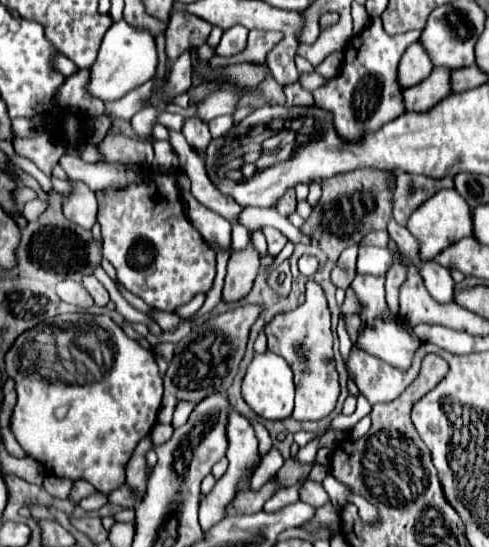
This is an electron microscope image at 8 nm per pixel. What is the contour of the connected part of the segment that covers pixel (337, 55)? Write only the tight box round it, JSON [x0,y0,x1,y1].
[315,52,343,78]

